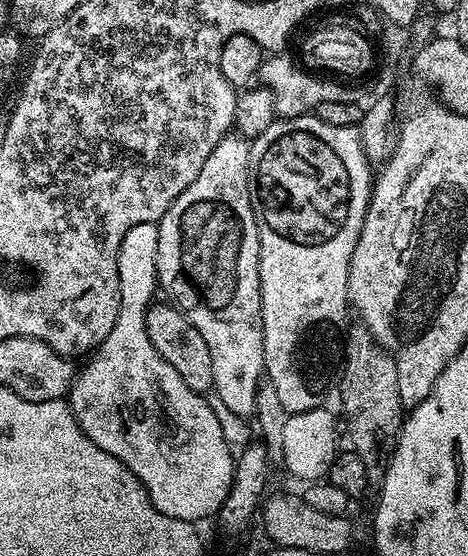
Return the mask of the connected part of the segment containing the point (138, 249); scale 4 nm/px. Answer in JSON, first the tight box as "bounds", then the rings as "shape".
{"bounds":[66,222,234,524],"shape":[[[147,222],[146,224],[138,224],[134,228],[130,228],[130,232],[126,232],[126,236],[120,242],[120,251],[118,252],[118,284],[120,285],[120,307],[118,308],[118,320],[114,324],[114,328],[110,328],[110,336],[106,336],[106,340],[102,340],[99,346],[91,351],[88,363],[83,367],[79,367],[78,373],[72,379],[72,389],[66,395],[66,401],[72,408],[72,415],[78,420],[78,424],[82,428],[82,432],[90,440],[94,440],[94,444],[98,444],[98,448],[102,448],[102,452],[106,452],[110,456],[114,456],[122,464],[126,464],[128,470],[134,472],[134,476],[148,490],[148,495],[152,501],[152,506],[158,508],[158,512],[162,512],[166,516],[174,516],[178,520],[186,520],[193,524],[200,524],[203,518],[208,518],[219,511],[220,506],[226,500],[226,496],[232,487],[232,471],[234,469],[234,450],[228,444],[226,437],[223,436],[222,425],[218,422],[218,416],[211,408],[209,399],[202,394],[196,394],[190,388],[186,388],[186,380],[182,380],[182,376],[178,376],[178,372],[174,372],[174,368],[170,368],[170,364],[166,364],[166,360],[162,360],[162,356],[158,352],[158,348],[154,348],[154,344],[150,344],[150,332],[146,332],[146,316],[148,315],[149,306],[153,305],[155,294],[158,294],[158,279],[156,277],[156,261],[158,260],[158,225],[155,222]]]}

